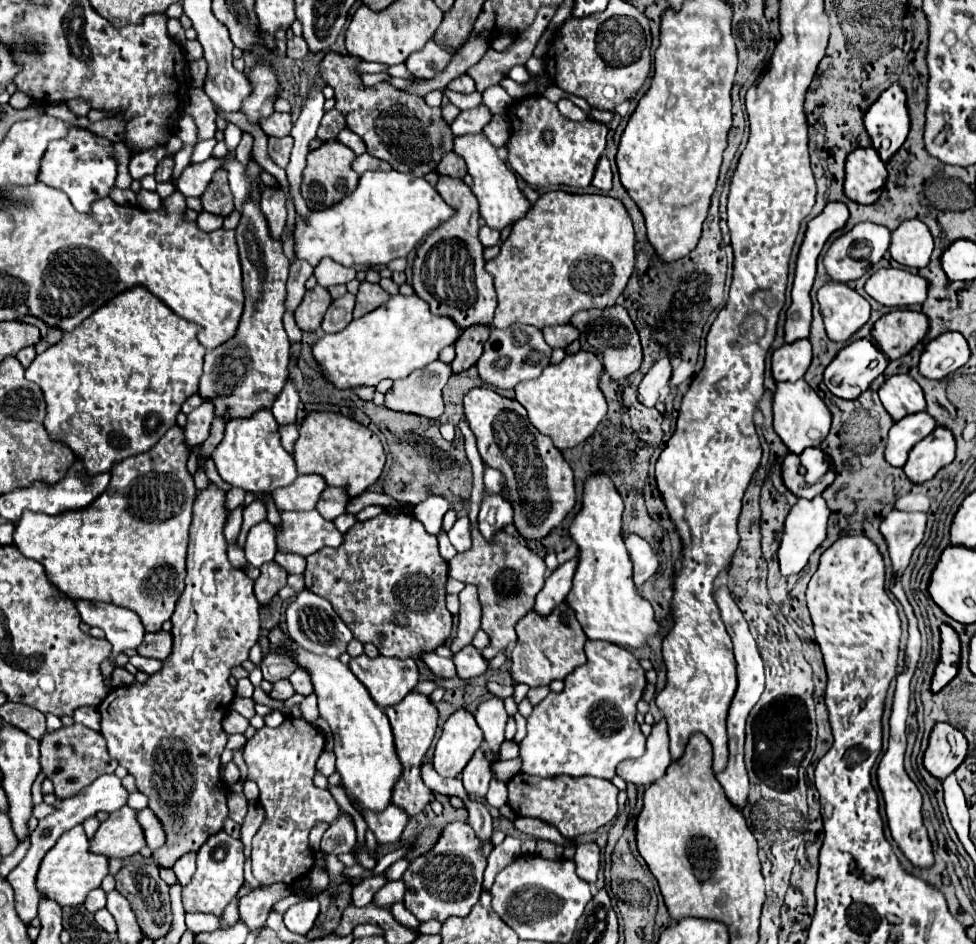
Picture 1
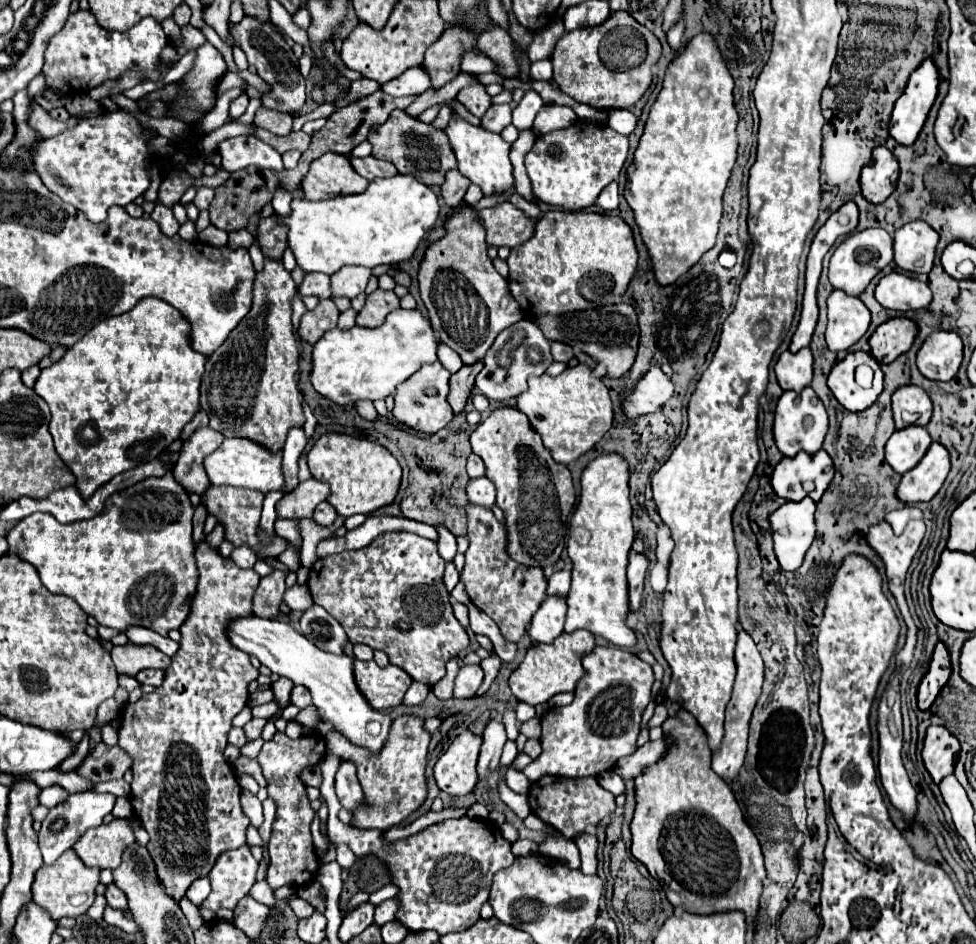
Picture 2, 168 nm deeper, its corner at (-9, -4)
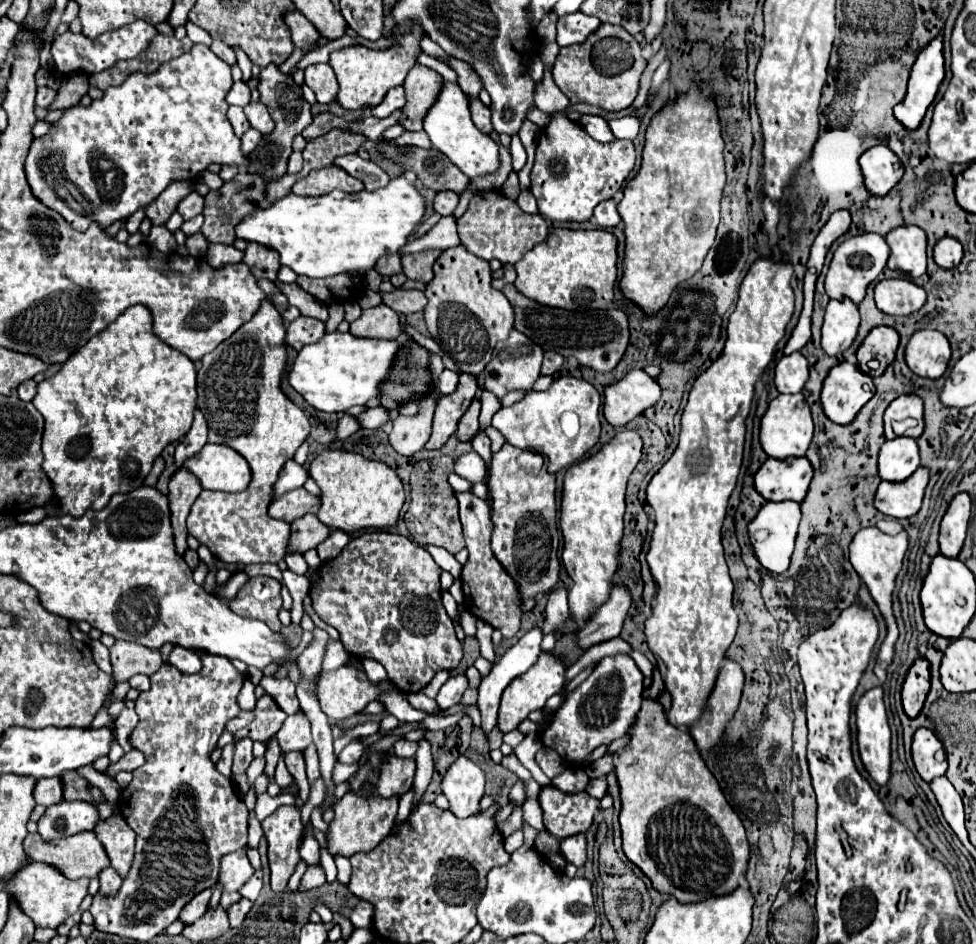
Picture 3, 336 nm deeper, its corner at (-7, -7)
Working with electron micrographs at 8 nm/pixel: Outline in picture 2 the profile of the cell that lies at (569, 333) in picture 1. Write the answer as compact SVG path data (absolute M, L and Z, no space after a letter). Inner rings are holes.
M551 342L551 356L553 356L555 362L569 362L573 358L573 350L567 344Z

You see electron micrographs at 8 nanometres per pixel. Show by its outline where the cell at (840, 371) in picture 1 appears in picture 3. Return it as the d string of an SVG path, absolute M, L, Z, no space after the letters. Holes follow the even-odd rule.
M841 361L823 381L821 405L831 421L847 425L873 397L873 391L875 385L869 375L865 375L857 365ZM863 385L869 385L869 389L863 389Z

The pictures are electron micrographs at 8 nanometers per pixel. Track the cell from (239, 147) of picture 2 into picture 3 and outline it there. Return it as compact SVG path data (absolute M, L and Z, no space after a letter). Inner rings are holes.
M193 45L191 51L187 51L185 55L167 61L159 67L157 73L153 75L129 75L129 79L119 85L119 87L109 87L103 95L103 99L93 101L89 107L69 107L69 111L53 125L49 135L43 135L39 139L35 139L31 143L27 161L25 161L25 173L27 173L27 181L31 185L31 191L35 197L39 197L47 207L53 207L59 215L63 215L77 231L85 231L89 227L91 221L101 223L101 227L109 227L113 221L117 219L127 219L129 215L133 215L139 207L147 207L153 199L157 199L161 195L161 191L171 183L171 181L193 181L201 171L205 171L211 163L219 163L219 165L235 165L235 167L249 167L249 155L245 155L241 151L241 139L233 133L231 123L225 117L227 111L227 103L225 103L225 95L231 89L233 79L231 79L231 67L223 61L217 59L217 55L213 55L213 51L207 45Z

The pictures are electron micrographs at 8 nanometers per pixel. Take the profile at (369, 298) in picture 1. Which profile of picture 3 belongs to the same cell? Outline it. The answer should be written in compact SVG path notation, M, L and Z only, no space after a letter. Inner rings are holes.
M385 303L365 309L359 319L351 323L351 333L371 339L395 339L401 335L399 315Z

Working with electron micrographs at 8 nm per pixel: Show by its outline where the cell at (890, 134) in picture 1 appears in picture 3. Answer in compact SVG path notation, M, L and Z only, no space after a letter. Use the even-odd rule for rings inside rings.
M941 37L933 39L933 43L929 43L927 47L921 49L921 53L911 69L907 95L893 109L895 119L899 119L907 131L915 131L919 127L927 107L933 103L937 89L945 77L941 49L943 49Z

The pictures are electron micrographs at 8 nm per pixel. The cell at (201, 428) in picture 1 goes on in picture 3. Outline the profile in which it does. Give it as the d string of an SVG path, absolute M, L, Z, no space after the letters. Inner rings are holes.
M181 467L177 473L173 473L173 479L169 481L171 523L173 523L175 547L177 547L179 555L183 555L183 551L187 549L185 519L187 519L189 509L201 491L203 491L201 483L197 483L197 479L193 479L193 475L189 475L189 471L185 471L185 467Z

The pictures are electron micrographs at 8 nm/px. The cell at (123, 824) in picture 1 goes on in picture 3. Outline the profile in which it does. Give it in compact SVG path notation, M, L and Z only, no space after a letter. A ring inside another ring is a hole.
M81 831L71 837L43 841L37 833L25 837L25 853L31 861L43 861L49 865L55 865L63 875L69 879L81 879L81 877L97 877L105 867L109 867L109 857L105 855L103 843L97 839L93 831Z

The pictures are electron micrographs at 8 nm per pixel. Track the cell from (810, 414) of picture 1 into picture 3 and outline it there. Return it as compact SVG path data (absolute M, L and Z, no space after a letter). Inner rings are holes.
M801 393L797 395L779 395L769 403L767 413L761 419L761 447L769 457L789 459L803 457L813 439L813 417L811 409Z

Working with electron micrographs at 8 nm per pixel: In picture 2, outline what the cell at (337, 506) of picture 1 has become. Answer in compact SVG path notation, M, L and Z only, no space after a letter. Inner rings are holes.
M321 502L321 504L315 508L315 512L313 512L313 520L315 520L319 526L331 526L331 524L335 522L335 510L333 510L329 504Z

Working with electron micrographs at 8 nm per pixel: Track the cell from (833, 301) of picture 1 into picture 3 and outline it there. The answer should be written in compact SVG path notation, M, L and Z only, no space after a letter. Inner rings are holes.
M847 297L831 299L825 309L821 347L825 349L827 355L839 355L851 347L851 343L857 337L857 329L859 329L857 305Z

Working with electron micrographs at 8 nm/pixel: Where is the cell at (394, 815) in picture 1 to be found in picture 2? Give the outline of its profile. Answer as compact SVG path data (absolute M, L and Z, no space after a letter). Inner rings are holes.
M343 760L343 764L339 766L335 776L335 790L343 808L355 810L355 806L363 804L363 790L359 788L355 776L355 764L351 760Z

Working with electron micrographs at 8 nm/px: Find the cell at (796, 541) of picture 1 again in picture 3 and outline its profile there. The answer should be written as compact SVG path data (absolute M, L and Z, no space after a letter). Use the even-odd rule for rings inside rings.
M781 501L781 503L765 503L755 519L749 523L749 539L755 547L755 555L759 563L771 573L785 573L789 569L789 559L795 549L795 537L801 521L801 503Z

